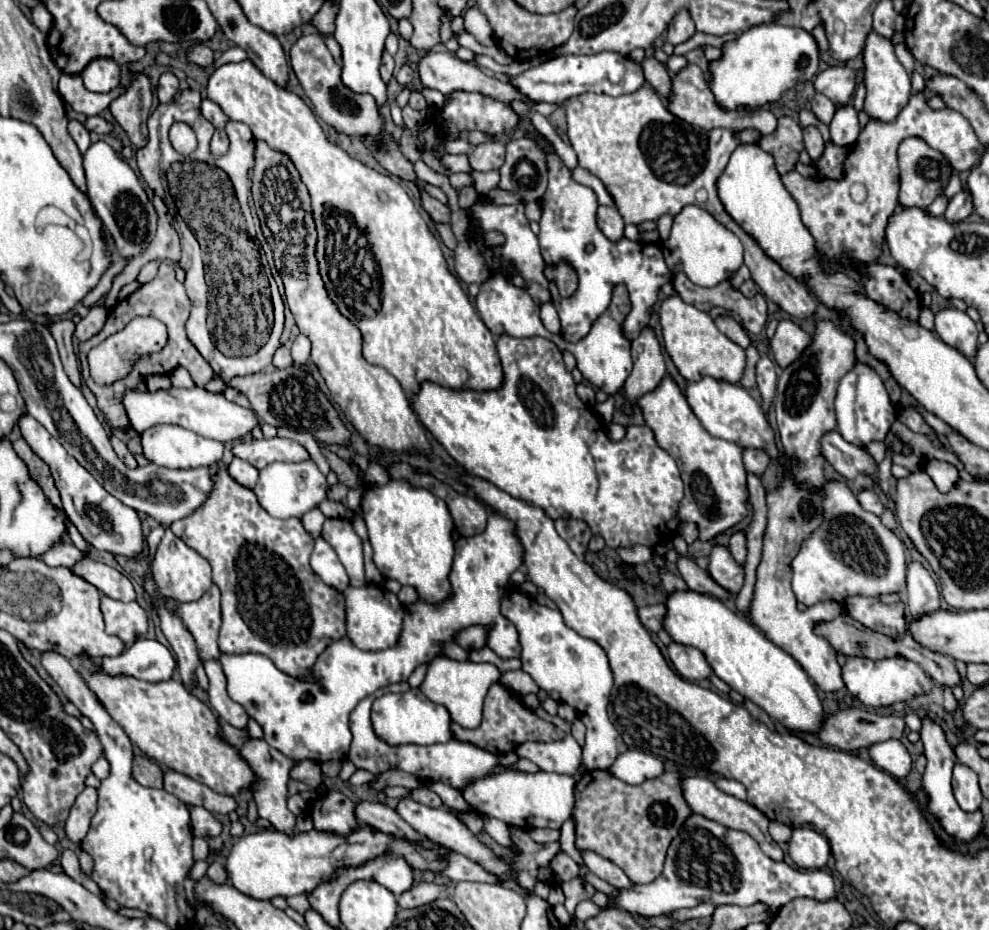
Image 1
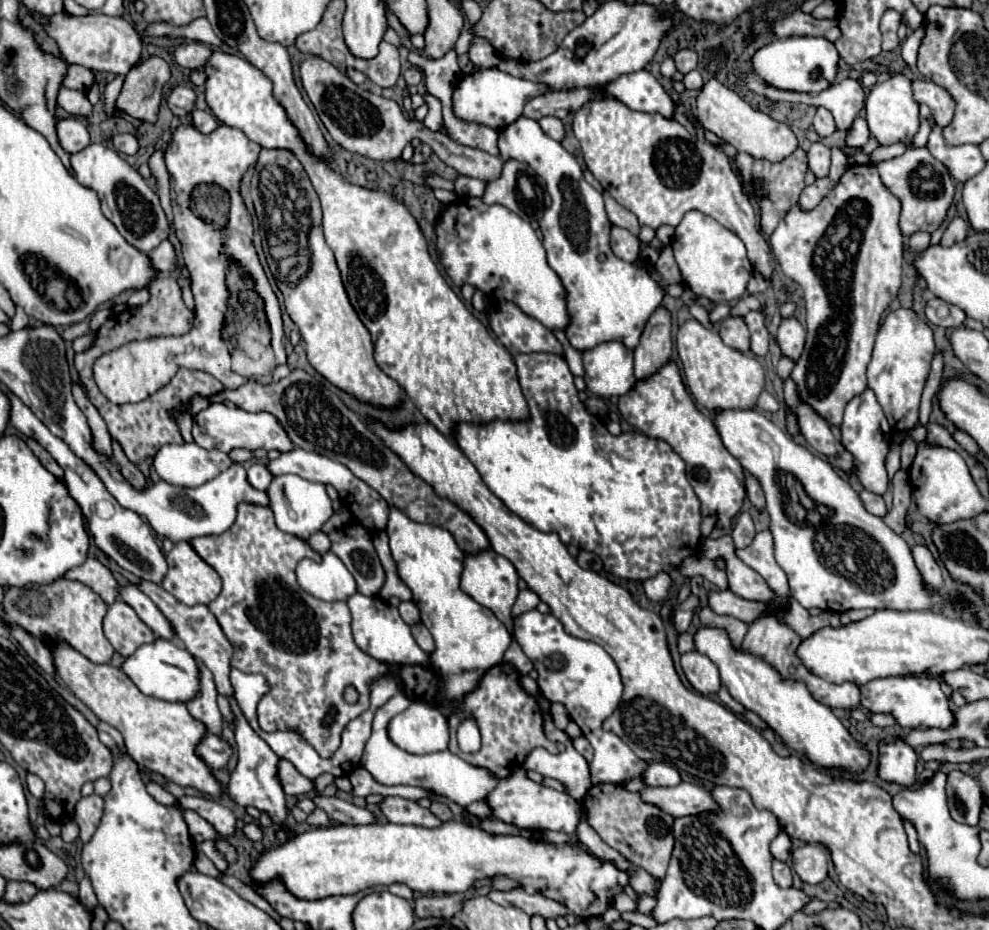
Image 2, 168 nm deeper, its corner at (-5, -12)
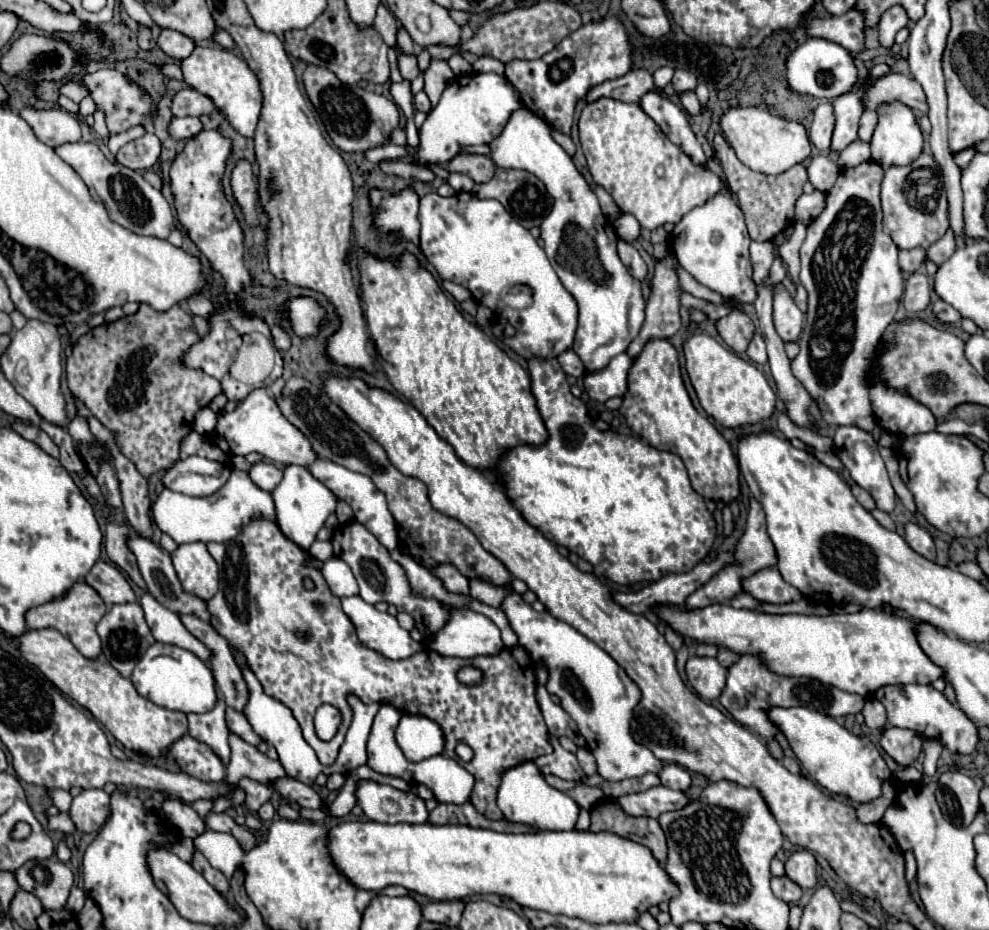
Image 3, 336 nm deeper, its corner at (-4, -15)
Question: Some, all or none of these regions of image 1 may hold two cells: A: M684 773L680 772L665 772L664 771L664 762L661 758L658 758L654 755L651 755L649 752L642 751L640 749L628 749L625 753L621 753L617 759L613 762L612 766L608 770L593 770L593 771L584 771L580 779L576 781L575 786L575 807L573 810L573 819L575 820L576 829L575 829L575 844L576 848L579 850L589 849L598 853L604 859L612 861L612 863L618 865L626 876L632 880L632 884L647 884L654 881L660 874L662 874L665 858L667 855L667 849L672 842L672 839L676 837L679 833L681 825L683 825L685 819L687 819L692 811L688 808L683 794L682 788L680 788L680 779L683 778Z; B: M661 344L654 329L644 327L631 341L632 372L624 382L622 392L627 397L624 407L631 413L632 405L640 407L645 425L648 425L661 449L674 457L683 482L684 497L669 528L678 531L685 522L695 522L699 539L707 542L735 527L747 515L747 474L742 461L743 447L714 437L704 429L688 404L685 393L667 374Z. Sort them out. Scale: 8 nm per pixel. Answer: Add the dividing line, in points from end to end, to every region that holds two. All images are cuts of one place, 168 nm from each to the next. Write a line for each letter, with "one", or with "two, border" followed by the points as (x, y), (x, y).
A: two, border (606, 770), (609, 770), (629, 784), (637, 784), (647, 778), (652, 778), (665, 772)
B: two, border (667, 374), (655, 387), (645, 392), (634, 404)

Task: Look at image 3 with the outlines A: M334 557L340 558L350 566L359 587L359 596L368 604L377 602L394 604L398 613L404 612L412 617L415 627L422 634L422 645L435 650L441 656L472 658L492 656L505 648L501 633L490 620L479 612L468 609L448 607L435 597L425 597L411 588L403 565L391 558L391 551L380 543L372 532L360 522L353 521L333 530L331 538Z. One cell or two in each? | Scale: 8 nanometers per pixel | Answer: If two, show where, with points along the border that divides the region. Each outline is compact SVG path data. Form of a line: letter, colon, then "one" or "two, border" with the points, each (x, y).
A: two, border (450, 607), (449, 619), (435, 634), (428, 647)

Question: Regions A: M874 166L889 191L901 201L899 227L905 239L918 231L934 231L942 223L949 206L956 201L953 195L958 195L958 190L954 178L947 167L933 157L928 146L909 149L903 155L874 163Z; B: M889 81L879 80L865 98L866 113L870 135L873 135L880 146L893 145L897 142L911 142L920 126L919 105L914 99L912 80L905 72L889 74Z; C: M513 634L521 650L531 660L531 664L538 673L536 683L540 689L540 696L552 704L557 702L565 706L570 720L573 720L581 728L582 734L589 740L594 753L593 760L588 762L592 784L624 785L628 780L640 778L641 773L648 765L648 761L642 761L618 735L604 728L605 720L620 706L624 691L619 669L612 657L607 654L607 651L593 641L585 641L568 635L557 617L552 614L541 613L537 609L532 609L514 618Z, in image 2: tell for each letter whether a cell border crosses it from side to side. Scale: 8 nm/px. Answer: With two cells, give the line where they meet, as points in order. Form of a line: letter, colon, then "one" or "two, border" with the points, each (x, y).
A: one
B: one
C: one

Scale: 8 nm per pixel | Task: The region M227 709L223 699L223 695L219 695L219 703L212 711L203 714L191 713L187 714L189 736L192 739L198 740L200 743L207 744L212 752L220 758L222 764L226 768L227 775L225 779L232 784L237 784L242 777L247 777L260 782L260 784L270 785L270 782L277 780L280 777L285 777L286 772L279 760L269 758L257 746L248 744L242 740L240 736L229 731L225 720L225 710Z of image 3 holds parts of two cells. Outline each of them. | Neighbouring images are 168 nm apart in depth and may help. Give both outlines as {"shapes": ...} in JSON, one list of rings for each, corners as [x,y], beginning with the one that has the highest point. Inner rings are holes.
{"shapes":[[[[220,694],[219,703],[216,703],[212,711],[203,714],[187,714],[189,736],[200,743],[207,744],[220,758],[225,768],[228,767],[231,757],[229,729],[225,720],[226,709],[223,695]]],[[[229,731],[229,746],[231,757],[225,776],[229,783],[237,784],[240,778],[247,777],[270,785],[270,782],[286,776],[279,760],[269,758],[257,746],[248,744],[232,731]]]]}

